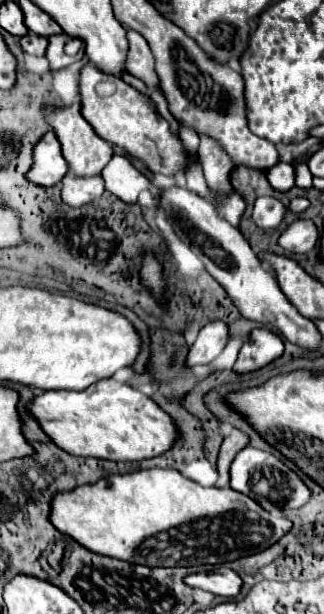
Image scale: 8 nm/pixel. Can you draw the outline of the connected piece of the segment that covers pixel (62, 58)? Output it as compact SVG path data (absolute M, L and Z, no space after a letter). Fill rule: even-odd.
M59 34L59 36L51 36L51 38L49 38L49 46L47 46L45 56L47 56L47 60L49 60L49 68L51 68L51 70L65 68L65 66L77 62L77 60L83 56L83 50L79 50L75 56L67 56L67 54L63 52L63 46L67 44L67 40L69 40L67 34Z

